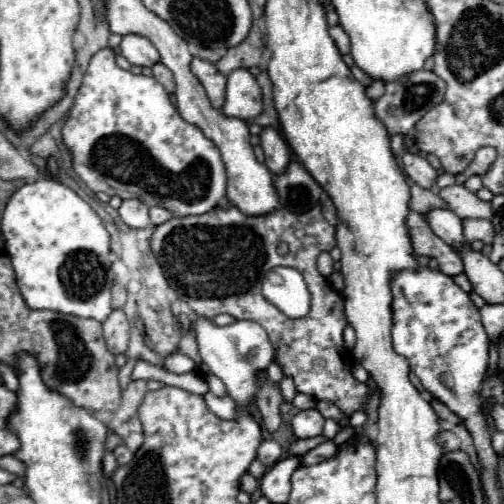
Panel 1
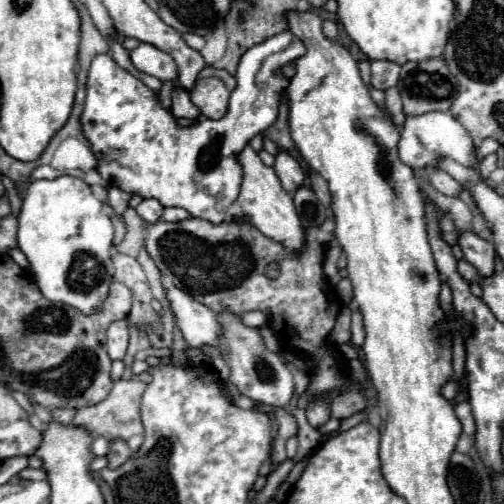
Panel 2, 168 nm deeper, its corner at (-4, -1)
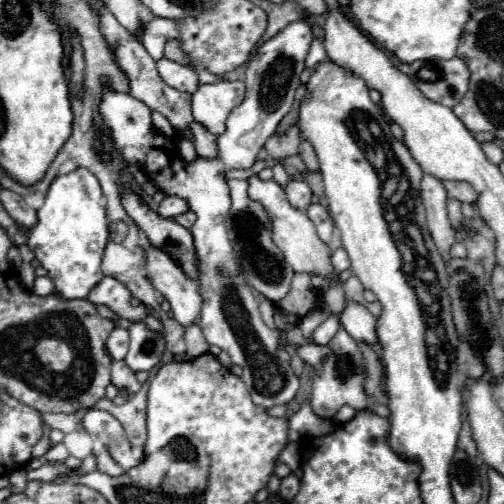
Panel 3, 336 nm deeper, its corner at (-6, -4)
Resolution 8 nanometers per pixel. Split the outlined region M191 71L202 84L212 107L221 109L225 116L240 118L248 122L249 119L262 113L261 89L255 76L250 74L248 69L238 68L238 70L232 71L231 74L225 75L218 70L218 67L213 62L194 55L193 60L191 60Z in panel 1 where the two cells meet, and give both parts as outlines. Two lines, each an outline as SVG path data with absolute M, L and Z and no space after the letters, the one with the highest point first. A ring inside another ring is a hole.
M195 55L191 60L191 71L202 84L212 107L222 110L225 103L227 75L222 74L213 62Z
M238 68L227 75L223 114L248 122L262 113L262 110L261 89L255 76L245 68Z

